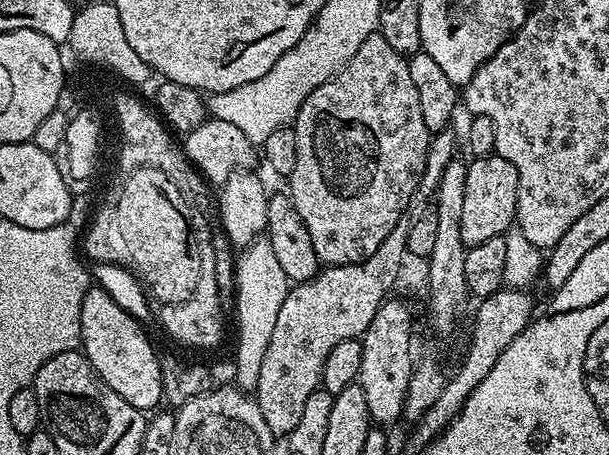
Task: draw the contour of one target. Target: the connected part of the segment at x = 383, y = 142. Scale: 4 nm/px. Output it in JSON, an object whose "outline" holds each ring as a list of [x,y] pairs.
{"outline":[[[378,31],[371,33],[361,47],[357,47],[357,55],[349,59],[349,63],[343,68],[337,76],[321,83],[305,103],[301,103],[301,111],[295,116],[293,128],[295,138],[297,139],[297,164],[289,178],[289,196],[293,207],[297,207],[297,215],[301,215],[301,223],[309,231],[309,239],[313,239],[313,251],[317,251],[320,262],[324,266],[332,265],[352,265],[358,261],[369,259],[385,243],[385,235],[397,227],[399,220],[408,212],[411,204],[411,196],[415,194],[415,189],[419,185],[421,175],[425,171],[425,155],[429,151],[432,133],[425,127],[425,119],[421,116],[421,102],[417,100],[417,87],[413,87],[413,79],[409,76],[408,58],[404,54],[393,51],[389,43]]]}

